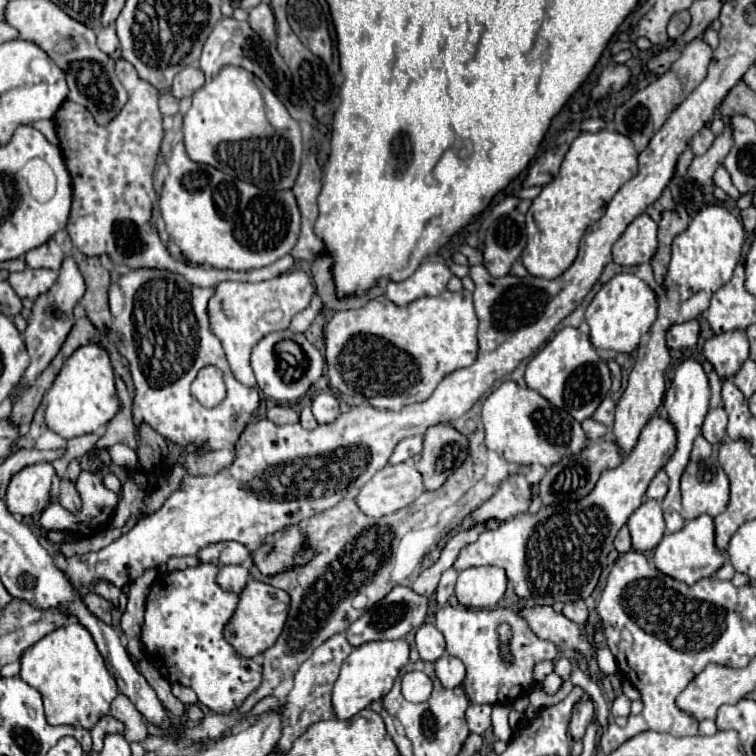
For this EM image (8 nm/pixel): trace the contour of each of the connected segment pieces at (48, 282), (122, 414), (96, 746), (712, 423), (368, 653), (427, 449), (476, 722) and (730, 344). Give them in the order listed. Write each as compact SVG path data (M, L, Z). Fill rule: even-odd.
M32 268L14 272L8 278L14 292L20 298L30 298L30 300L34 300L34 298L38 298L38 294L44 294L46 290L50 290L50 286L54 286L56 280L58 280L58 274L54 270L32 270Z
M116 376L116 392L118 392L118 398L120 398L120 410L118 414L108 422L104 434L98 438L96 442L96 448L102 450L102 448L110 448L118 442L130 446L132 450L138 448L138 442L136 442L136 428L132 424L132 400L130 400L130 392L126 390L126 384L122 382L120 376Z
M102 716L102 718L96 722L96 726L90 730L92 740L94 740L92 750L94 750L94 752L100 752L102 742L104 742L104 736L106 736L106 734L116 734L116 732L122 732L122 730L124 730L124 724L122 724L122 722L118 722L118 720L112 718L112 716Z
M722 406L708 410L706 420L704 420L704 424L702 424L702 434L704 434L704 438L706 438L710 444L720 444L722 438L726 436L726 422L728 422L728 418L726 418L726 412L724 412Z
M392 640L392 642L366 642L352 650L352 654L344 660L340 676L334 684L332 692L332 706L336 718L346 720L358 714L360 710L368 708L374 700L382 700L384 694L390 692L396 676L408 662L408 642L406 640Z
M436 424L424 434L424 448L414 464L424 478L426 490L436 490L466 460L470 442L452 424Z
M488 704L470 706L466 710L466 720L468 720L468 728L470 728L471 733L484 734L492 726L490 710L492 710L492 706L488 706Z
M736 330L714 335L704 342L704 356L712 362L720 378L734 376L748 360L749 343L745 330Z

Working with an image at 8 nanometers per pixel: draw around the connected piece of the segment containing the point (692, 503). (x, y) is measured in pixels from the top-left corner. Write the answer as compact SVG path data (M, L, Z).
M716 456L702 462L690 462L680 478L682 516L686 520L710 514L722 514L728 506L728 476Z

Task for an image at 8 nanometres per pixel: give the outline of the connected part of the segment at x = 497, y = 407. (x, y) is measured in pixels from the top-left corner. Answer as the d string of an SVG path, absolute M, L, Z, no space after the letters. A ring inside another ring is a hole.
M502 382L482 406L482 422L486 430L486 446L508 462L530 466L542 464L550 468L570 454L580 454L588 446L588 436L580 422L568 412L552 406L546 398L530 388L520 388L516 382Z

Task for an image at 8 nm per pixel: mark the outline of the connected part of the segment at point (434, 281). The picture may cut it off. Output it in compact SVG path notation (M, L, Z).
M422 262L420 268L402 282L390 282L386 298L398 306L406 306L424 296L438 296L446 290L452 270L442 262Z

